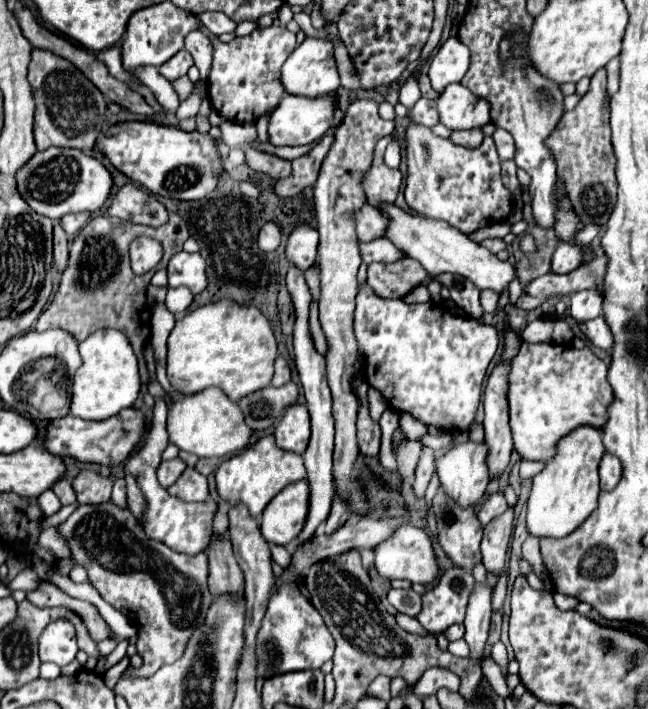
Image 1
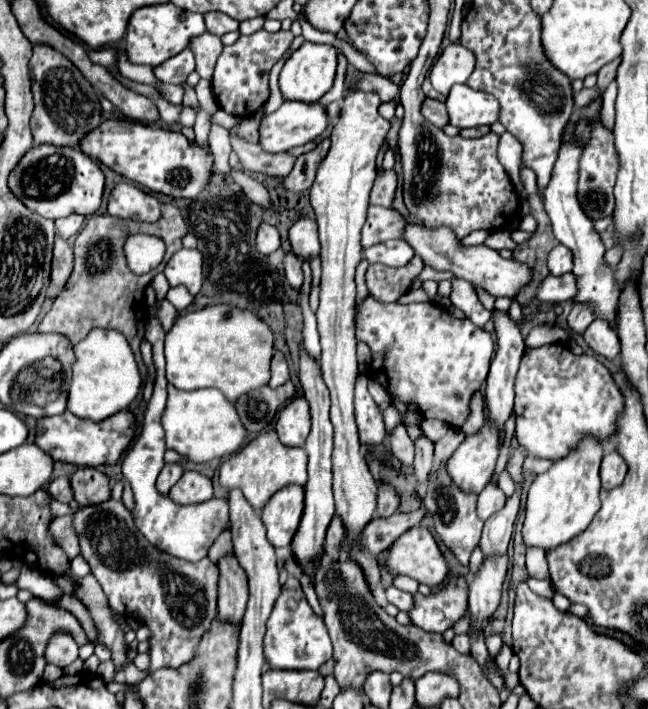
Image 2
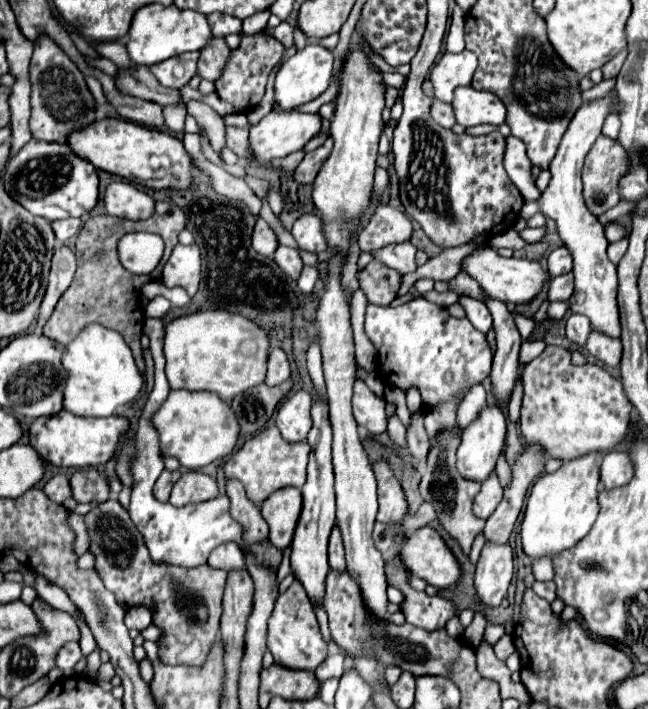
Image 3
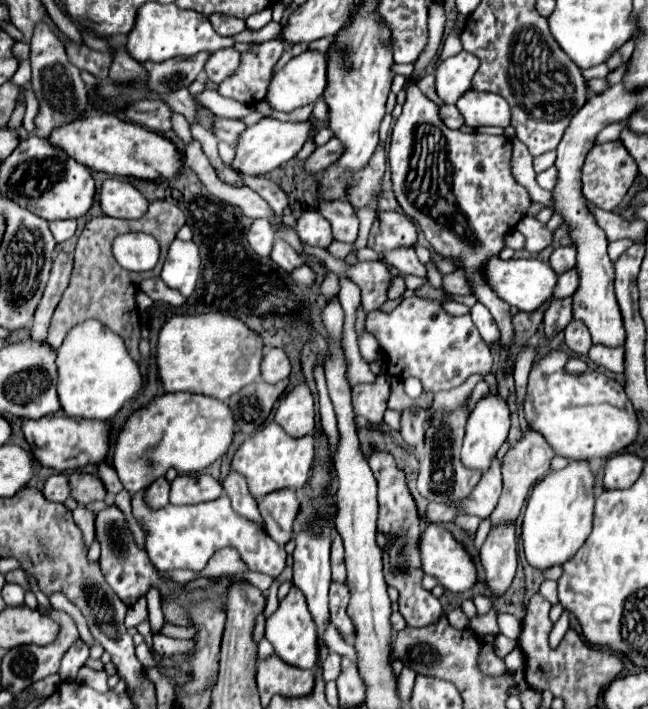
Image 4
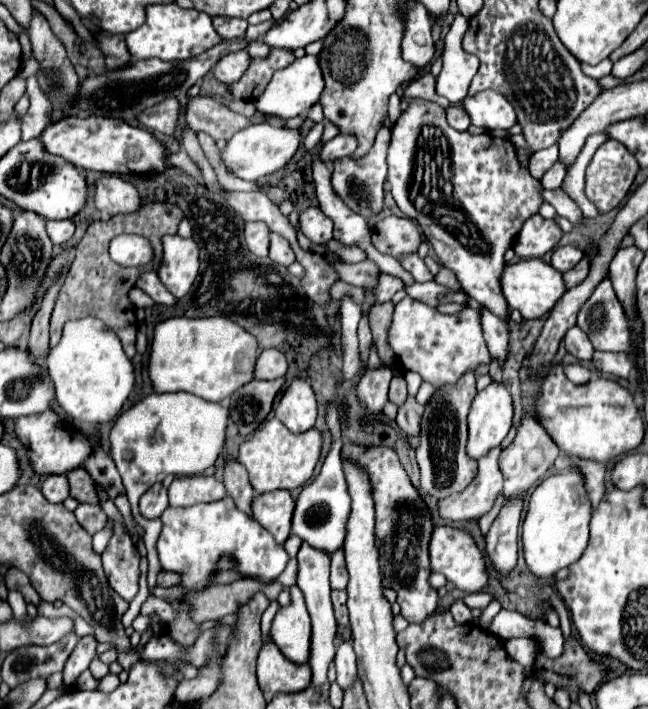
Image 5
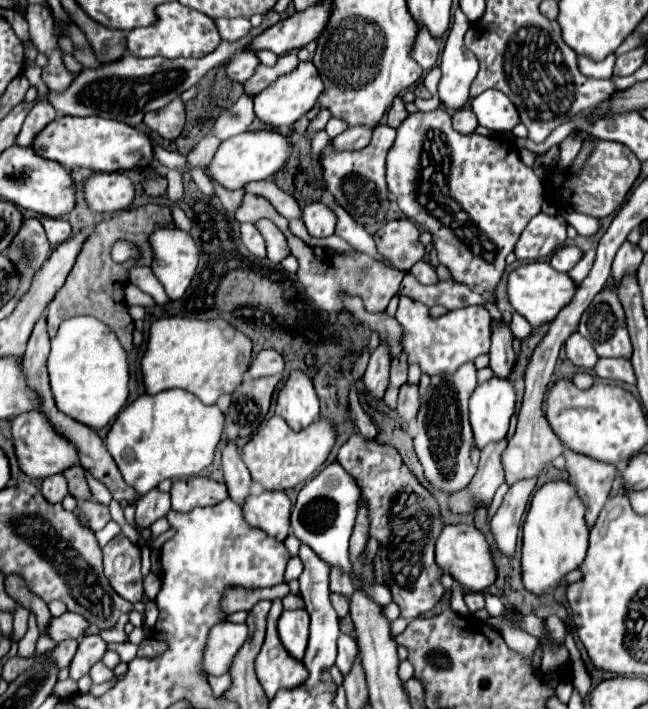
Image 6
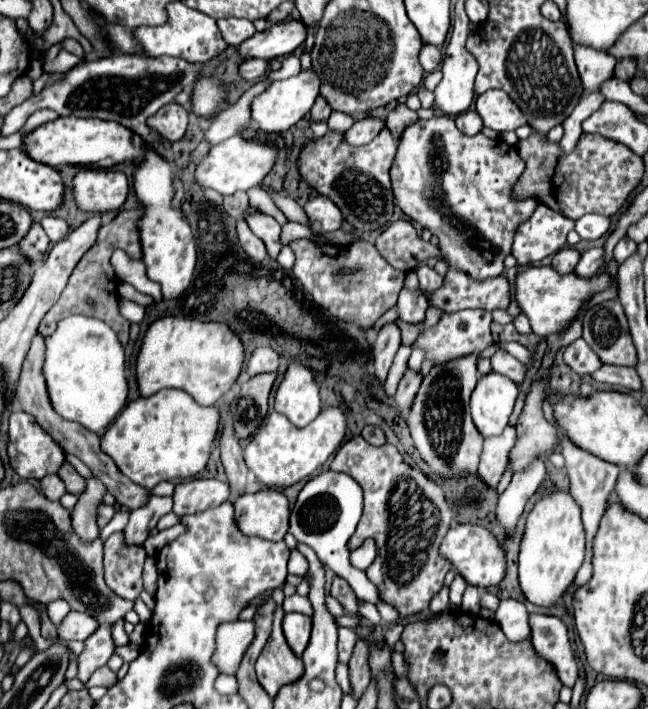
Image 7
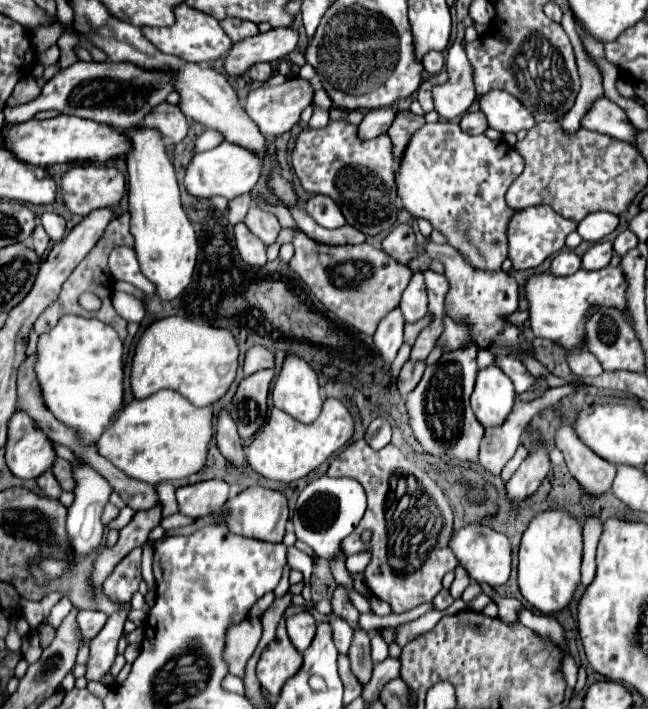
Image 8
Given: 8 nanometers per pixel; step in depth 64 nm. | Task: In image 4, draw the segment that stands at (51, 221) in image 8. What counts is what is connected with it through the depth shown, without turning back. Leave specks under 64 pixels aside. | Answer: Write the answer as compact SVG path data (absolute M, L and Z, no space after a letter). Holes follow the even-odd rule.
M56 220L56 222L50 222L50 232L52 232L56 242L64 242L64 240L74 236L76 220Z

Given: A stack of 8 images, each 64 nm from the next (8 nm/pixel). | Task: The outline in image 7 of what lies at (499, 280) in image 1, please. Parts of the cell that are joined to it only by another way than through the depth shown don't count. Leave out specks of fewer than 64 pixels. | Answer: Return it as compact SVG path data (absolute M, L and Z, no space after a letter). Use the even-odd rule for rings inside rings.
M532 266L516 278L514 298L518 306L522 308L522 312L528 316L532 332L538 336L550 336L550 334L566 332L570 324L576 320L582 304L594 294L610 288L612 284L614 284L614 278L608 272L594 274L590 278L582 278L576 274L560 276L550 266Z

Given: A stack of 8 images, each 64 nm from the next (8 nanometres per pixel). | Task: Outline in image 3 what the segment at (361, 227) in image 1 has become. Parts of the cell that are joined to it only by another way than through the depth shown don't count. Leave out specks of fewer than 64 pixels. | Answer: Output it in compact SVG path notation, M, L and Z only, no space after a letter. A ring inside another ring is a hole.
M386 204L378 206L370 224L360 232L360 244L368 252L380 250L388 244L408 242L412 238L412 222L410 218Z

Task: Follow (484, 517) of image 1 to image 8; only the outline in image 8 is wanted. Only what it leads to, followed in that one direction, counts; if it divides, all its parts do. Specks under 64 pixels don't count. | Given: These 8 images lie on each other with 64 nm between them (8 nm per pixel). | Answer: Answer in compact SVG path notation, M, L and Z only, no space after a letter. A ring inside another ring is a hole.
M564 385L561 387L551 388L545 392L541 397L534 400L521 400L516 396L514 400L514 406L512 406L512 412L508 414L508 418L504 420L504 424L496 426L496 428L488 428L484 438L482 438L482 444L480 444L480 464L490 470L492 474L500 474L502 466L514 456L518 444L520 444L520 436L524 432L524 428L530 424L530 420L539 414L542 410L551 407L556 404L561 398L574 393L574 389L571 385Z

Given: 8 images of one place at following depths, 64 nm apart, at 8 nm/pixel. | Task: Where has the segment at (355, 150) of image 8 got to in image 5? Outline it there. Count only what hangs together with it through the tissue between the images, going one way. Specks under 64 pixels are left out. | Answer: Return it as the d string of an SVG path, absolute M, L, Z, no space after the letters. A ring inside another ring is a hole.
M382 126L380 132L376 134L376 140L372 144L372 152L364 156L364 160L352 160L346 156L344 160L334 160L332 166L332 188L334 192L342 198L342 202L356 214L364 216L366 220L372 220L376 214L382 212L384 208L384 180L386 180L386 150L390 144L390 128ZM356 184L356 186L354 186Z

